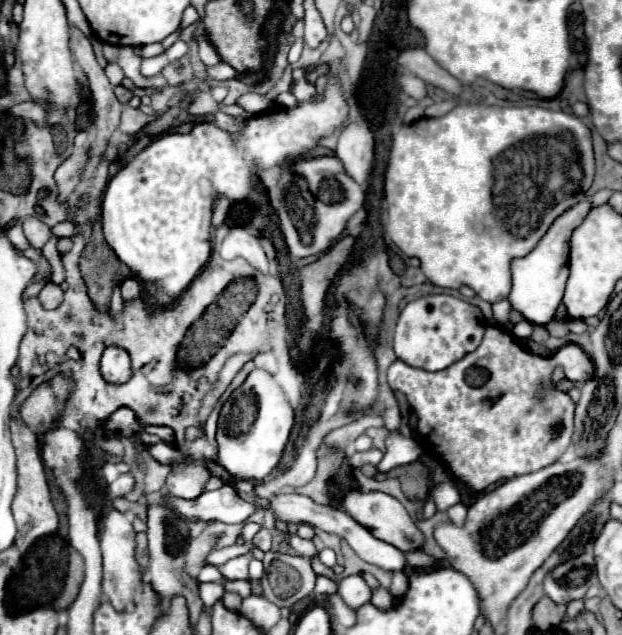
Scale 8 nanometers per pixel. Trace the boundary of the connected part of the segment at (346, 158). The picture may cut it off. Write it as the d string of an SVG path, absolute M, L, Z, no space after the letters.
M350 122L338 136L336 156L358 184L364 184L374 160L374 132L364 122Z

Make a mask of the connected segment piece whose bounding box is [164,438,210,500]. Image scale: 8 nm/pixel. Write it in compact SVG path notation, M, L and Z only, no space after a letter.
M198 438L196 442L192 442L184 452L188 452L188 456L192 456L192 460L188 460L188 464L174 464L172 472L164 484L164 488L168 490L170 496L174 498L184 498L184 500L194 500L196 496L200 496L204 492L204 484L210 478L208 472L204 472L204 468L200 468L200 456L204 456L204 438Z

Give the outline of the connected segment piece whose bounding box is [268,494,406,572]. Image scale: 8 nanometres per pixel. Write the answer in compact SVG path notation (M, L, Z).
M276 494L270 498L270 504L268 504L268 510L278 518L278 520L284 520L284 522L308 522L308 524L314 524L314 528L318 530L324 530L324 532L330 532L330 534L336 534L340 538L344 538L352 550L366 562L370 564L376 564L384 570L406 570L406 560L404 560L404 554L388 544L388 542L382 542L378 538L374 538L364 526L360 526L356 520L352 520L344 510L338 510L338 508L332 508L332 506L324 506L324 504L318 504L314 502L312 498L308 496L302 496L302 494Z

